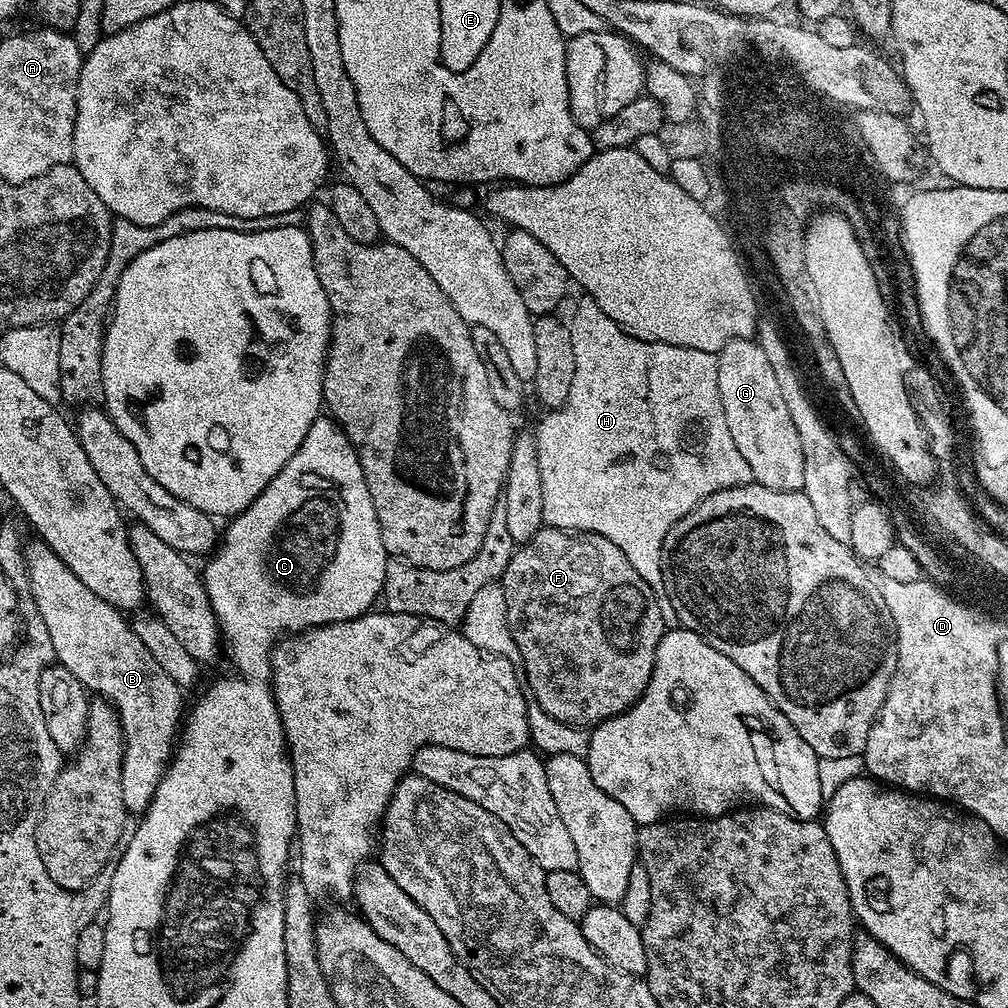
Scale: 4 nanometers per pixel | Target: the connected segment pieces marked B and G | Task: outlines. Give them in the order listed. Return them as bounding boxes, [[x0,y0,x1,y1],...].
[[24,538,185,814],[715,339,804,492]]

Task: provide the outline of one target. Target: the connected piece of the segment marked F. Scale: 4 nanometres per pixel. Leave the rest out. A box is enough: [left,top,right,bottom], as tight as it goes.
[502,526,666,729]

